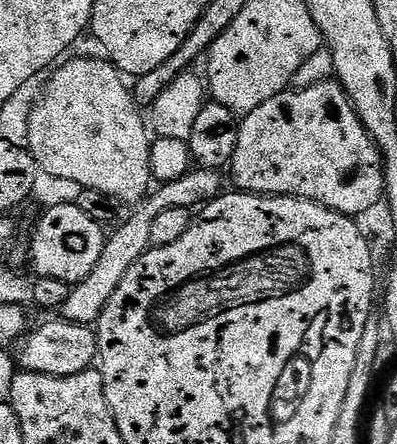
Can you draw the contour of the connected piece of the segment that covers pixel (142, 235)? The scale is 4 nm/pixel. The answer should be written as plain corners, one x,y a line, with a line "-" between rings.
190,169
183,177
179,177
179,181
160,184
134,210
138,211
114,235
112,232
106,238
103,253
99,253
99,261
95,261
95,269
91,269
89,276
70,290
63,308
64,318
71,323
96,324
103,309
107,309
107,301
111,301
111,297
115,297
115,289
119,289
119,281
123,281
123,277
127,277
127,269
131,269
131,265
135,265
135,261
139,261
139,257
143,257
145,252
149,250
151,221
155,221
155,217
159,217
159,213
164,213
167,209
175,209
176,207
197,209
216,199
223,191
221,177
215,171

